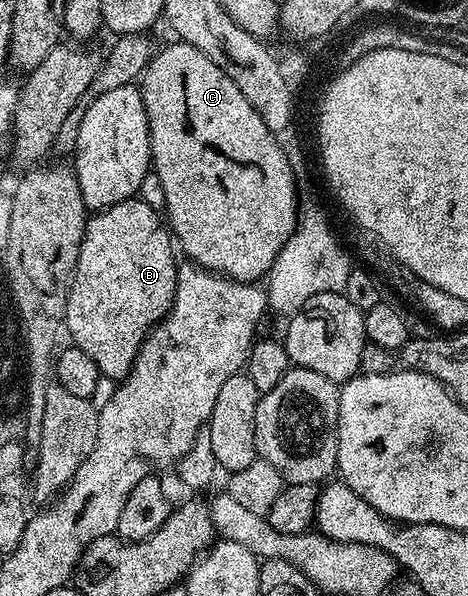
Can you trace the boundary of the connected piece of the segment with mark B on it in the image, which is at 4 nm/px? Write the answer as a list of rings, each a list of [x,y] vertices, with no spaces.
[[[128,198],[109,208],[93,213],[84,225],[84,239],[76,261],[76,273],[68,287],[68,303],[64,313],[66,334],[71,345],[78,347],[94,364],[98,364],[105,379],[122,380],[132,370],[134,360],[157,322],[172,311],[176,291],[176,267],[178,258],[172,255],[174,239],[155,206],[146,204],[141,198]]]

